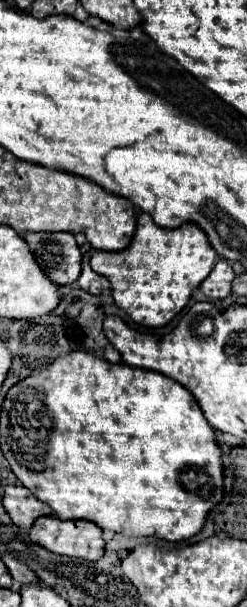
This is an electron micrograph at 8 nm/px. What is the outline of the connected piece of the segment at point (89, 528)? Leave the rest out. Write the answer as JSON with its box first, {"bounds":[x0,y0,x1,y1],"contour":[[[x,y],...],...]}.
{"bounds":[29,515,105,561],"contour":[[[47,515],[33,523],[29,537],[33,543],[45,547],[51,553],[97,561],[101,559],[105,547],[101,533],[103,531],[91,521],[61,521],[53,515]]]}

